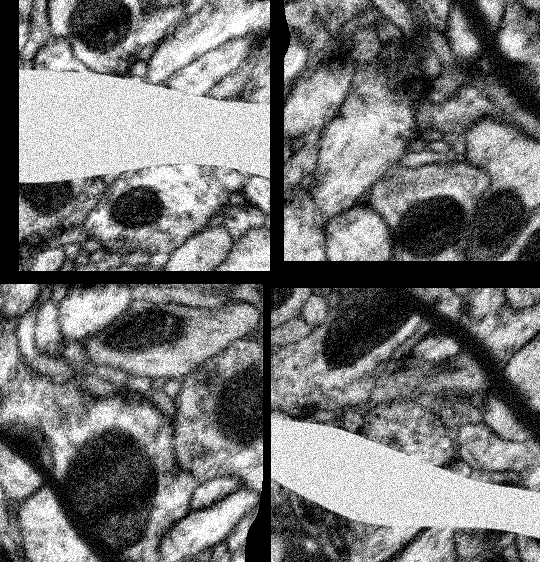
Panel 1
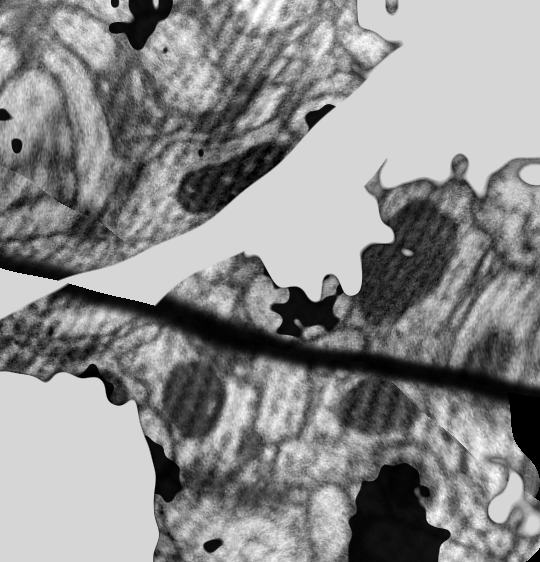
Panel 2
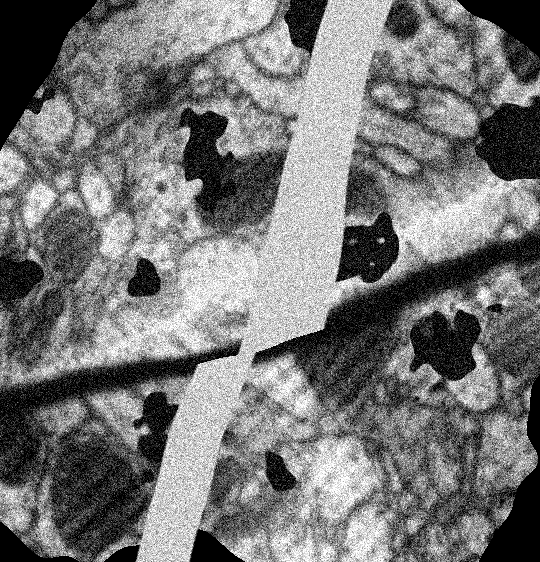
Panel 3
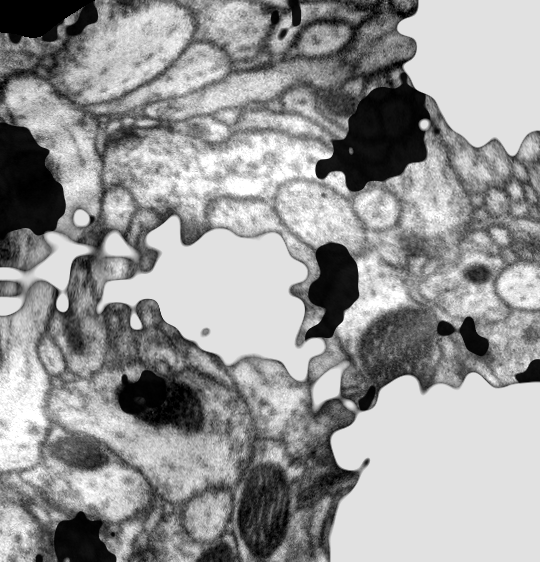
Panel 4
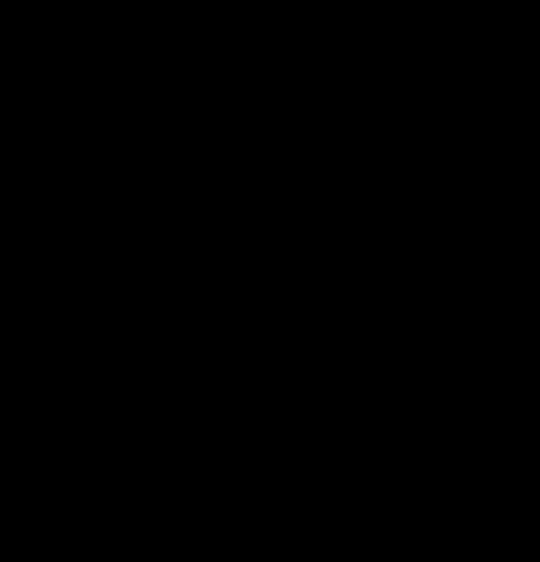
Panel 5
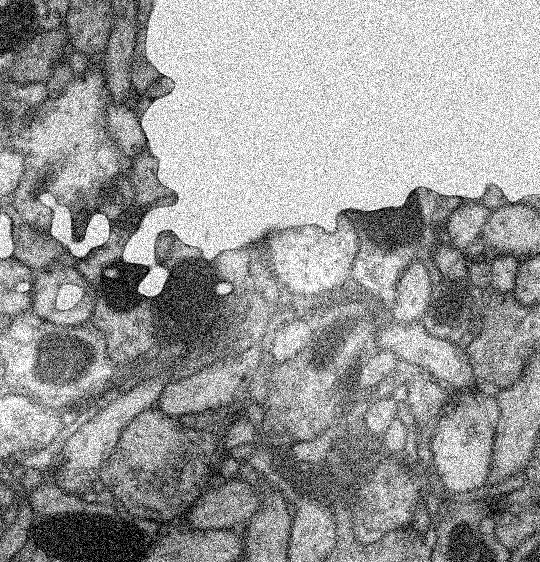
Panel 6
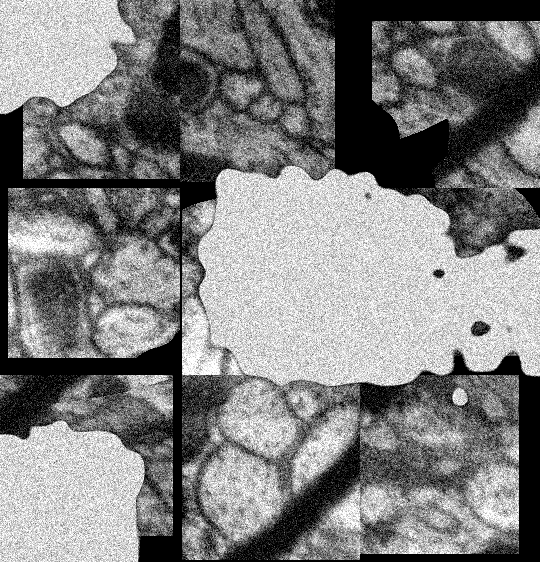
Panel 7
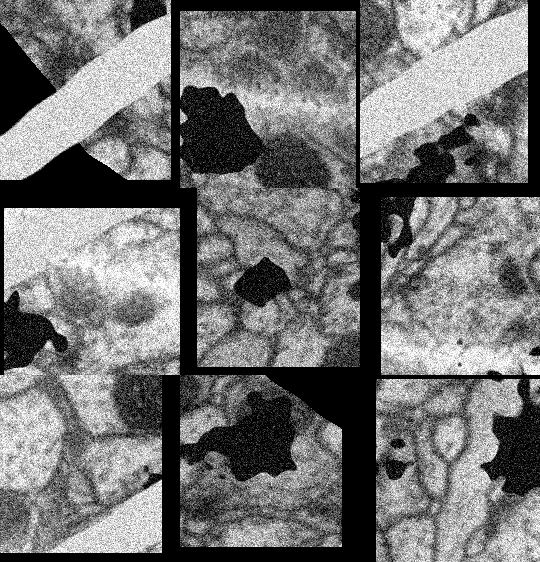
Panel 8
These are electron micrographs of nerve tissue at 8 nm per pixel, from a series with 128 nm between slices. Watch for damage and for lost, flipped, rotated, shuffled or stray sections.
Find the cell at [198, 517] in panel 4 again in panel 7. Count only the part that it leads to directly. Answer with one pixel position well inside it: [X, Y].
[503, 496]

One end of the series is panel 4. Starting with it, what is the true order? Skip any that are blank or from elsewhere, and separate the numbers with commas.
4, 8, 3, 7, 6, 2, 1

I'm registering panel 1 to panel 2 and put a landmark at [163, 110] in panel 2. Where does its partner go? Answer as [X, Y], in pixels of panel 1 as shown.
[363, 424]

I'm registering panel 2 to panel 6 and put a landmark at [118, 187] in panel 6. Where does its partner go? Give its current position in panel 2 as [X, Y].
[273, 482]

